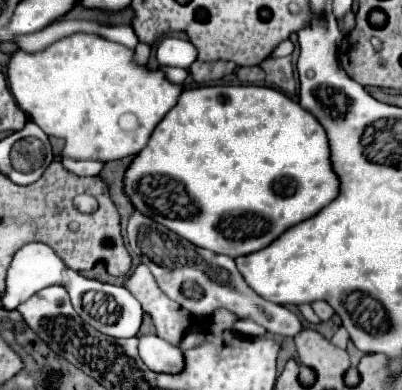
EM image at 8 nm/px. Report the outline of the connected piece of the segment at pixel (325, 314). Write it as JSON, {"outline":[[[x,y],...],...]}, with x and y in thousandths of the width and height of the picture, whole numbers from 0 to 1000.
{"outline":[[[776,774],[776,790],[781,790],[781,800],[791,805],[791,815],[801,821],[801,826],[816,826],[836,800],[826,795],[826,785],[821,779],[811,779],[811,774]]]}

